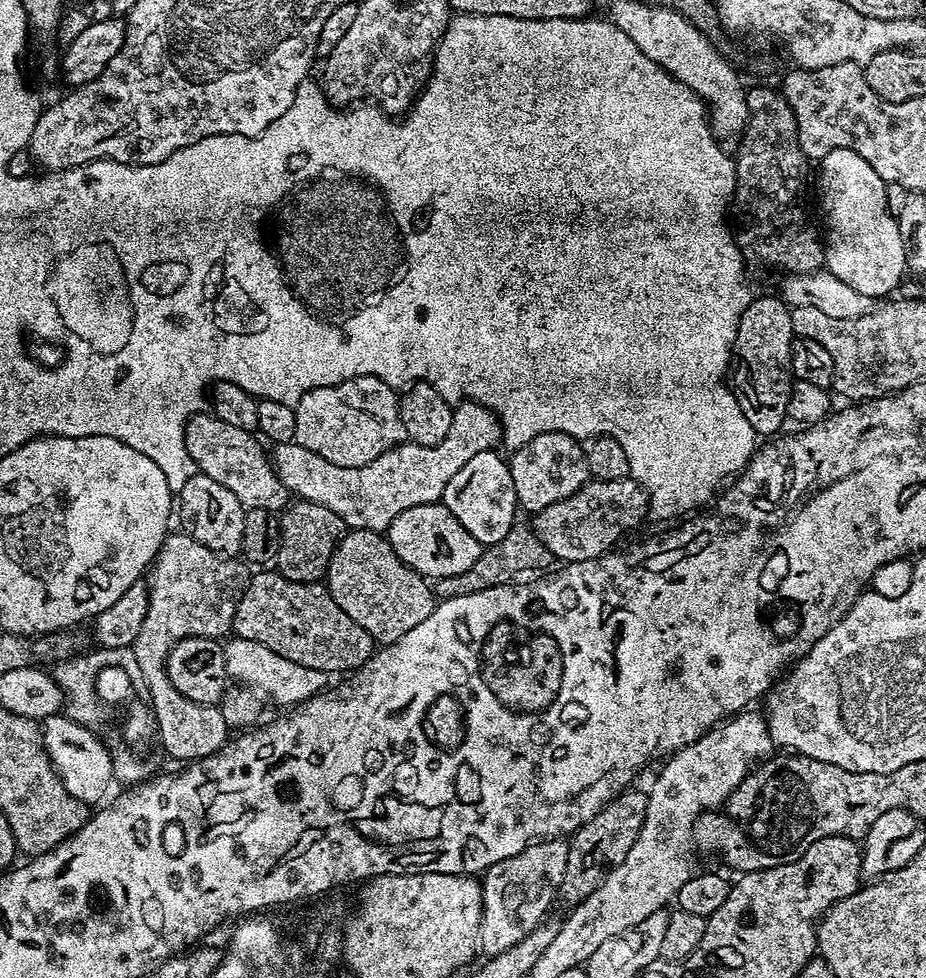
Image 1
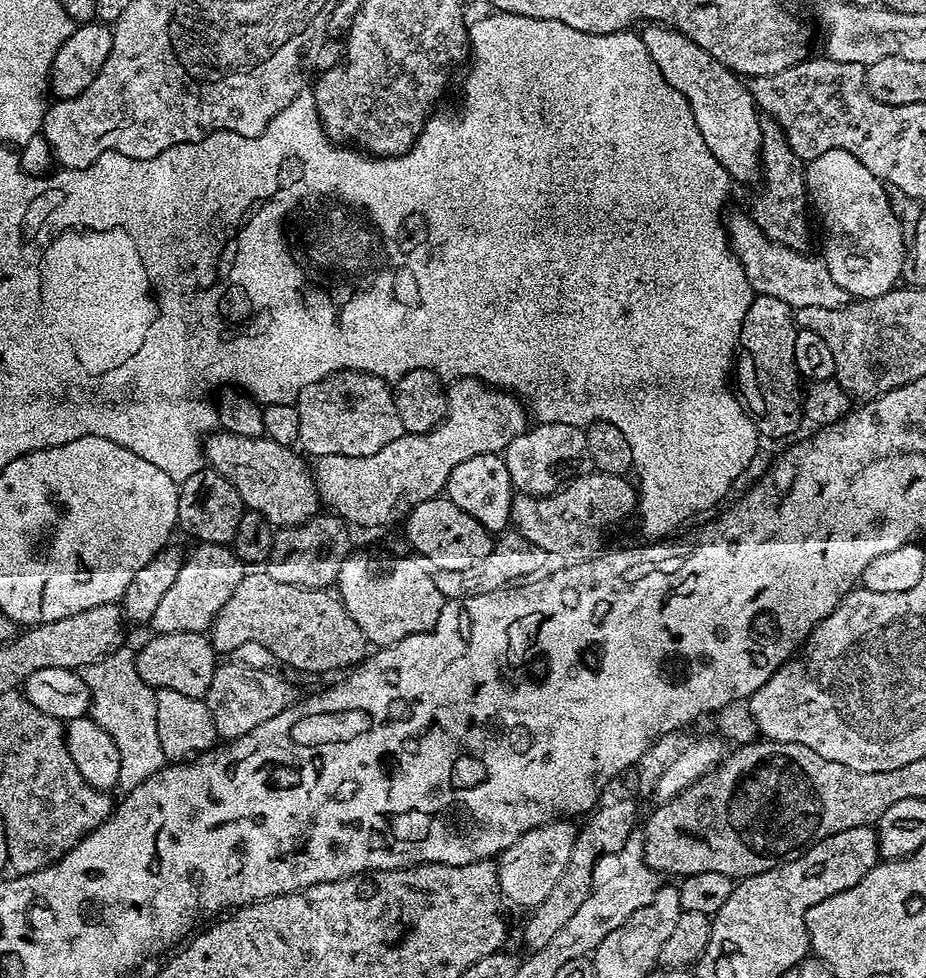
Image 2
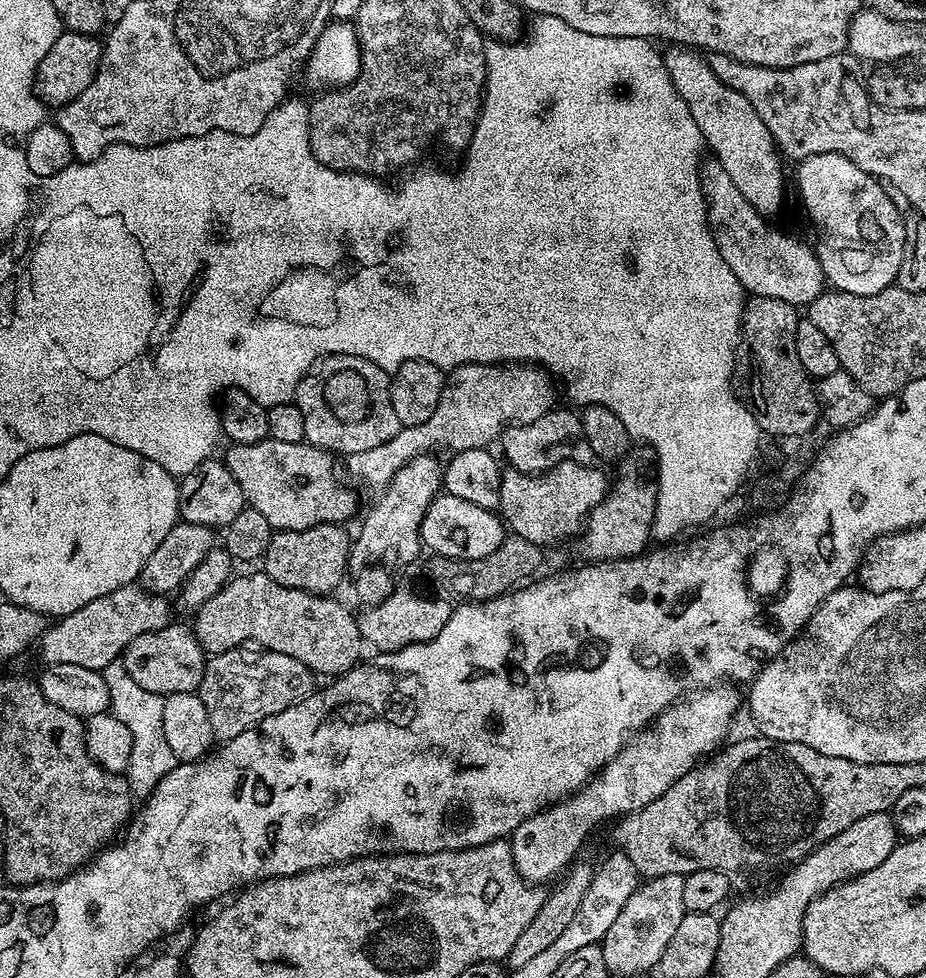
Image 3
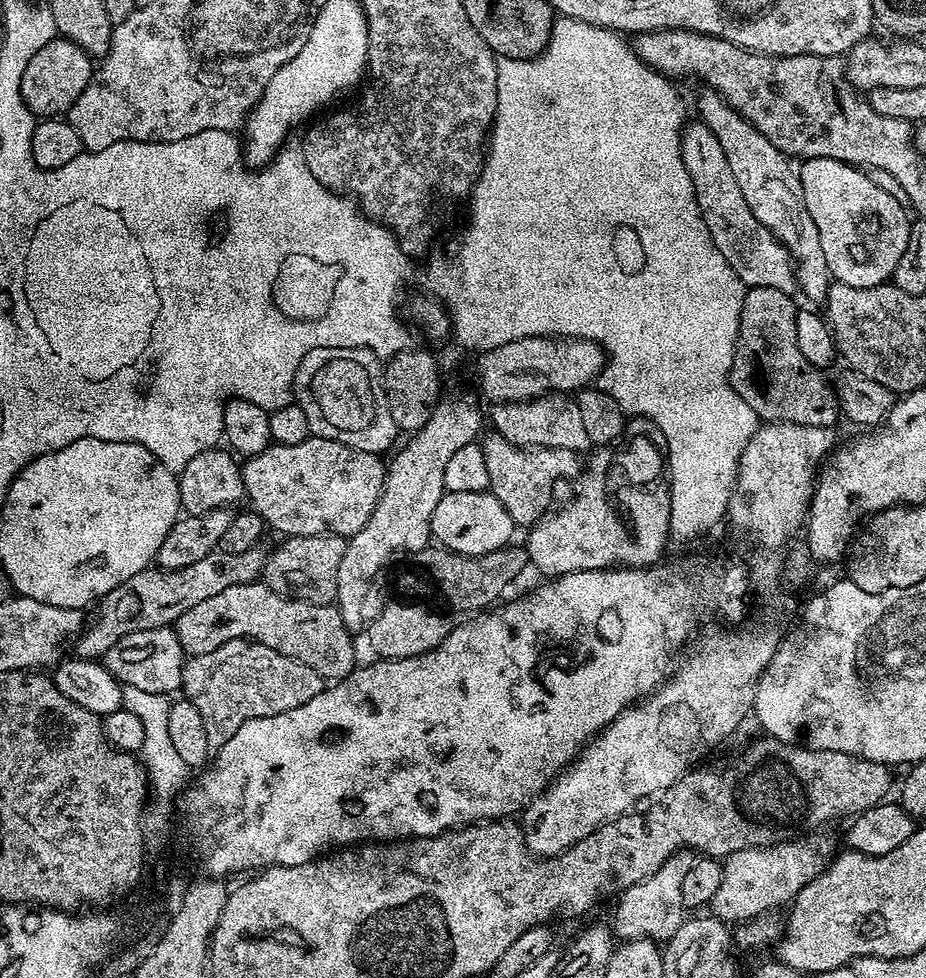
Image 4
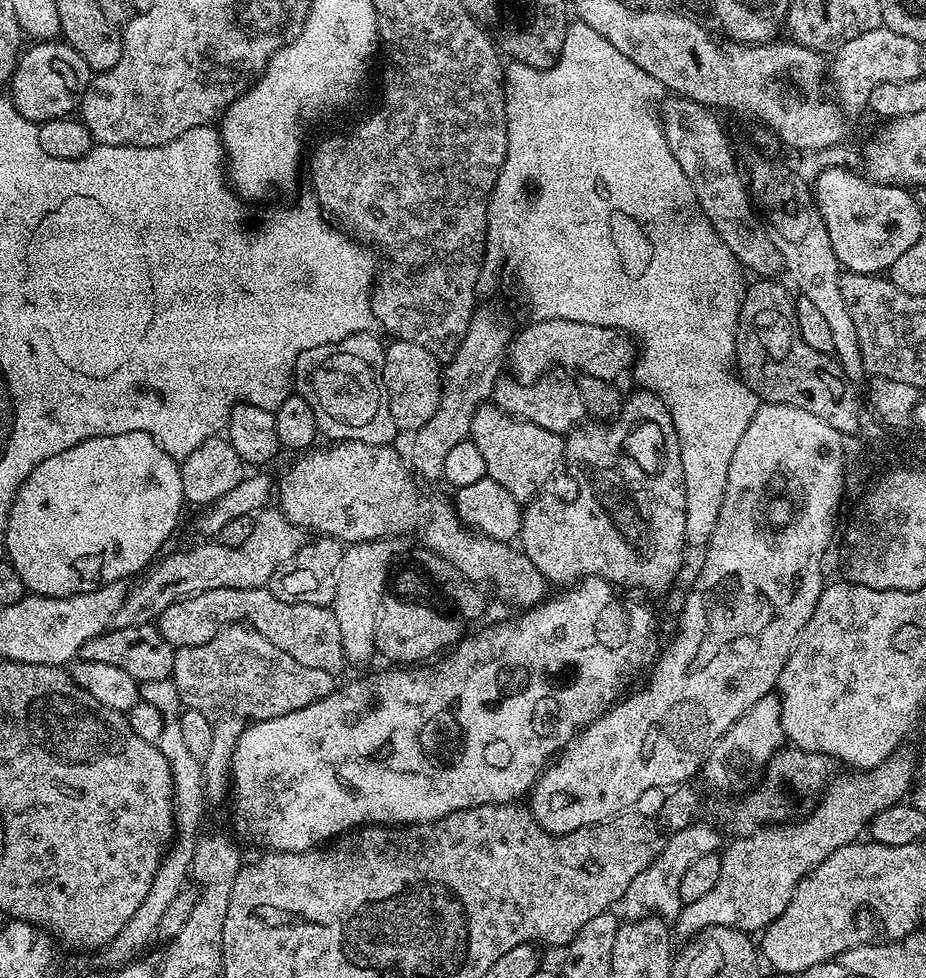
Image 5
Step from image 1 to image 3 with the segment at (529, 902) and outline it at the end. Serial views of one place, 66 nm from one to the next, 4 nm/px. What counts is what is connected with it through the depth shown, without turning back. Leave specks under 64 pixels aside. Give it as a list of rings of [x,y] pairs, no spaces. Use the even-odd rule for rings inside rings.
[[[739,687],[702,688],[683,702],[672,704],[649,727],[637,732],[583,790],[526,818],[510,837],[514,866],[522,879],[540,886],[551,876],[559,877],[577,859],[576,851],[583,846],[584,839],[603,820],[644,808],[657,800],[675,780],[696,767],[701,758],[715,753],[725,743],[724,735],[736,711],[742,708],[742,692],[736,688]]]

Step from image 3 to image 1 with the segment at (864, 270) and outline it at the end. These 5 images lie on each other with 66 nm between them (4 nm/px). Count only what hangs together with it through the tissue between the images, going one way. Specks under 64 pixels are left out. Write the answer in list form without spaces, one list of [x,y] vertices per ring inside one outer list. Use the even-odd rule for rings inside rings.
[[[839,148],[830,150],[818,162],[820,168],[820,208],[824,211],[826,243],[824,245],[824,263],[827,271],[833,272],[846,286],[854,286],[858,294],[866,294],[873,298],[887,297],[906,276],[904,263],[906,254],[902,250],[902,234],[898,234],[898,222],[894,209],[888,204],[889,185],[878,174],[874,174],[874,166],[866,162],[854,150]]]

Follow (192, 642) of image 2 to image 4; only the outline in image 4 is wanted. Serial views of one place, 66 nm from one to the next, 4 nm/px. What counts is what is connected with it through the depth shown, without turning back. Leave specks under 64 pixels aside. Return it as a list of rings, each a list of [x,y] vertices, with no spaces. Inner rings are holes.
[[[167,627],[134,630],[134,634],[126,634],[126,638],[118,638],[118,642],[114,642],[110,650],[106,650],[102,663],[121,685],[162,695],[181,691],[185,659],[186,653],[182,650],[182,642],[178,642],[175,631]]]

